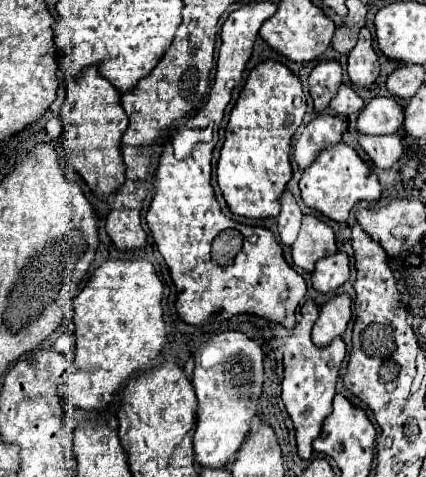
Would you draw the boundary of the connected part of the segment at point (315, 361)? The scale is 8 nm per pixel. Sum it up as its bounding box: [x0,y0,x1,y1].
[282,299,346,459]

